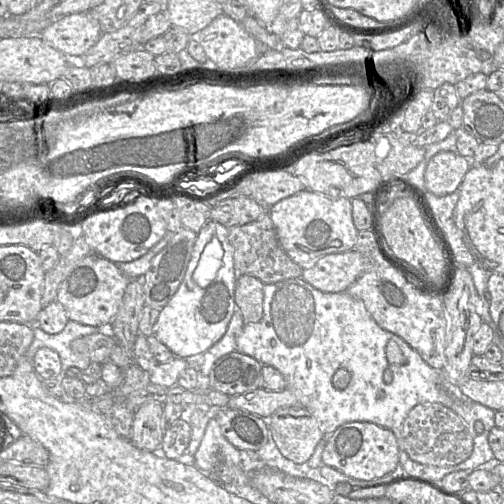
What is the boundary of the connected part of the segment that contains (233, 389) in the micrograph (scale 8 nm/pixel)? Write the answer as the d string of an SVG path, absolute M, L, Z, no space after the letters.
M231 352L218 359L210 373L210 387L228 396L262 388L263 365L255 358Z

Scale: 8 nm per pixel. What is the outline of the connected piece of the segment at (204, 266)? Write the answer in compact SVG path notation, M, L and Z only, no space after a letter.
M210 220L200 229L184 278L176 293L160 311L158 320L152 328L153 335L167 346L175 357L186 359L206 352L223 337L233 316L236 308L234 300L235 283L239 275L234 268L228 232L228 228Z

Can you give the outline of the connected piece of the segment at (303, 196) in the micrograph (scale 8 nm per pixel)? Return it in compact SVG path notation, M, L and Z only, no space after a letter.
M303 189L277 202L268 209L268 214L280 246L302 270L311 268L327 254L353 250L357 241L351 199L347 197L330 198Z

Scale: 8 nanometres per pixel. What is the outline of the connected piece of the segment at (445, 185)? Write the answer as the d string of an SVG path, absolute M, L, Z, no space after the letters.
M441 151L427 164L424 180L428 191L445 196L457 191L472 161L458 152Z

